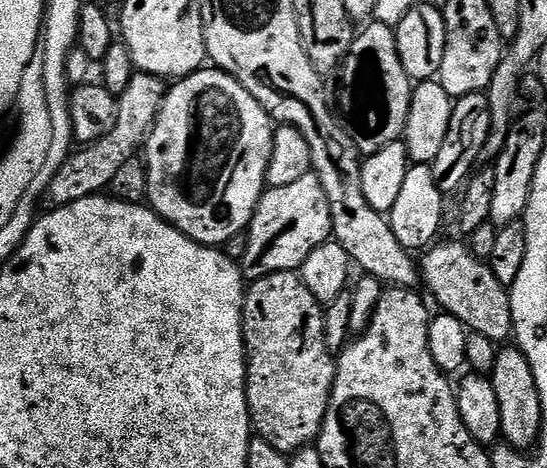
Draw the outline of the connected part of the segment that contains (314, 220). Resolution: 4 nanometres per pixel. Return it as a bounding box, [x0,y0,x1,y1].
[239,173,333,279]

